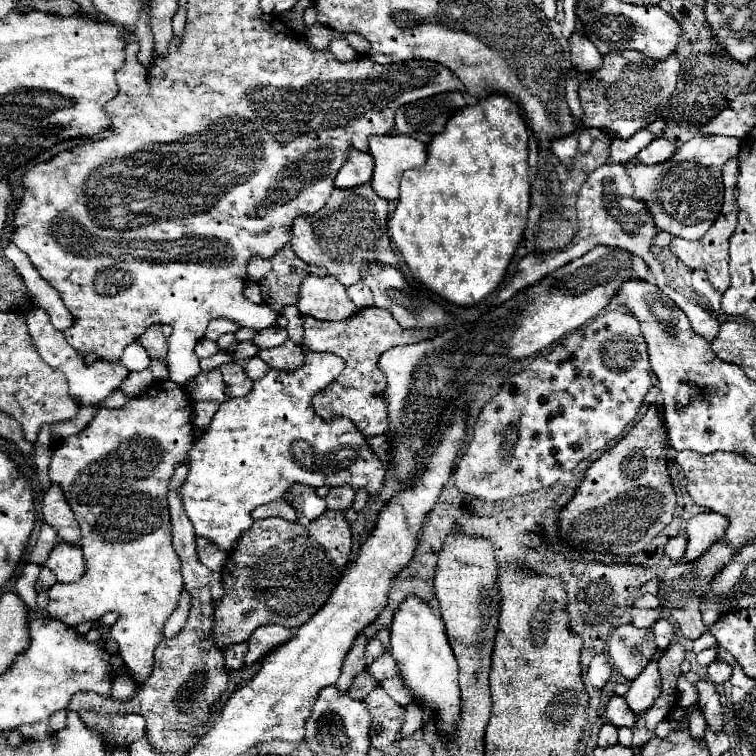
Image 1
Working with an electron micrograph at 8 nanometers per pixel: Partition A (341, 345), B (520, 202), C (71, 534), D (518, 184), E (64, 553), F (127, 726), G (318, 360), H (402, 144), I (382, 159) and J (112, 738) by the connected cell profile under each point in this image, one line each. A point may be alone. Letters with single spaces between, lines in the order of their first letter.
A
B D
C
E
F J
G
H I

